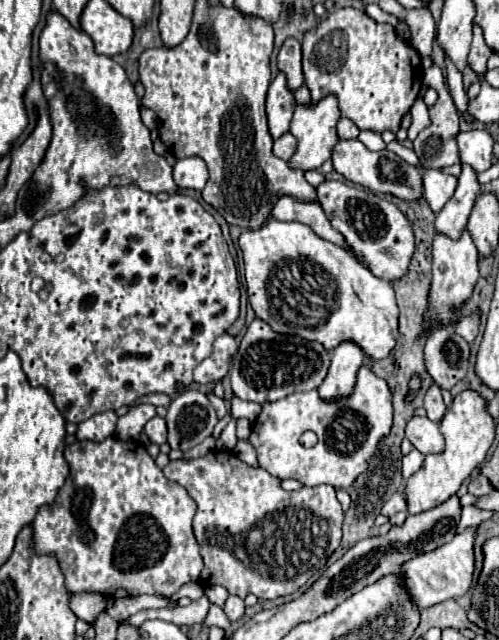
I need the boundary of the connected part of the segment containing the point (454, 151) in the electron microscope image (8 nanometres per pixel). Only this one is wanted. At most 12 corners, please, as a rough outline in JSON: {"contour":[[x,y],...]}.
{"contour":[[433,64],[423,82],[437,90],[431,126],[413,140],[423,168],[459,164],[459,114],[443,70]]}

